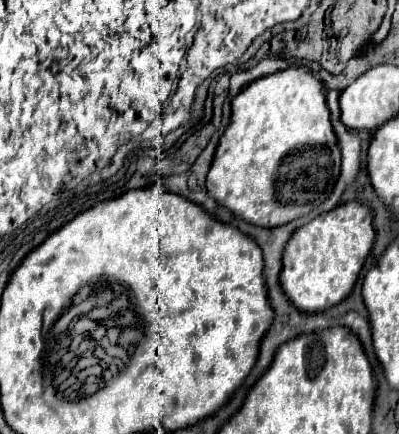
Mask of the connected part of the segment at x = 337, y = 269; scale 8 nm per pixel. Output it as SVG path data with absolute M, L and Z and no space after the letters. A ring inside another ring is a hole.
M361 201L341 203L299 227L283 251L283 271L279 275L283 293L303 313L325 311L343 301L365 263L375 239L371 209Z

